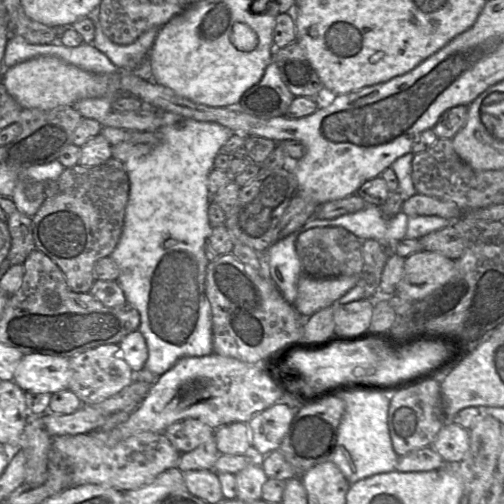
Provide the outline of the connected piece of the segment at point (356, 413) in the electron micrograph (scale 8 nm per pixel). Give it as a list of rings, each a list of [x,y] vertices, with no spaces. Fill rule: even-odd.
[[[363,384],[345,385],[330,391],[345,403],[331,461],[350,484],[376,474],[396,471],[398,456],[393,449],[388,428],[390,392],[390,387]]]

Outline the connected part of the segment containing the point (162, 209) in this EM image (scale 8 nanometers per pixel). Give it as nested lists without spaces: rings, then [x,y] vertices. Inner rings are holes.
[[[159,111],[159,114],[161,115],[161,126],[155,132],[161,134],[161,143],[149,153],[132,153],[124,163],[129,178],[129,198],[121,237],[117,246],[109,255],[119,267],[117,282],[124,292],[127,303],[134,306],[140,314],[138,329],[144,336],[148,348],[148,359],[144,368],[157,376],[161,376],[171,369],[181,358],[207,356],[213,353],[212,311],[205,291],[206,269],[209,263],[207,241],[213,229],[208,219],[208,207],[211,202],[211,195],[208,190],[208,177],[214,169],[214,160],[220,153],[220,149],[235,134],[231,129],[217,123],[200,122],[166,111]]]

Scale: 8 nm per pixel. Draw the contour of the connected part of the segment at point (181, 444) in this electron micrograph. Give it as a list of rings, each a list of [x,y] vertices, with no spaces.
[[[187,418],[173,423],[163,432],[174,448],[180,453],[196,449],[209,439],[215,438],[215,431],[200,420]]]

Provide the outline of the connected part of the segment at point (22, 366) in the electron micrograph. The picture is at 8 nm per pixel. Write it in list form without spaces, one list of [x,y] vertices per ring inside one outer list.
[[[26,354],[21,359],[13,381],[24,392],[54,394],[69,388],[69,359],[43,354]]]

